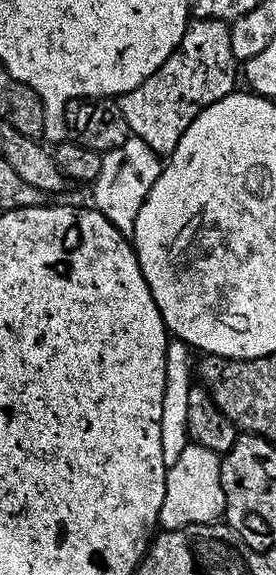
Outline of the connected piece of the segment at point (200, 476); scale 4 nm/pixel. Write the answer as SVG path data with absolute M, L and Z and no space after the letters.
M189 442L178 459L168 465L166 494L162 494L162 510L159 527L178 530L195 524L215 524L224 514L224 491L222 490L221 453L206 450Z

